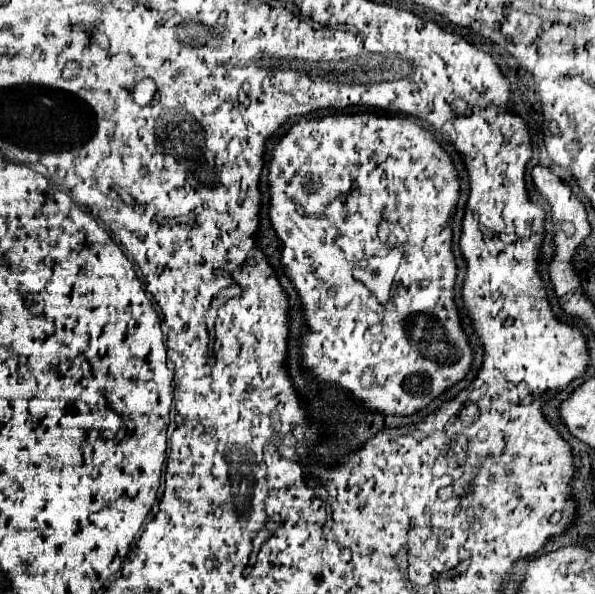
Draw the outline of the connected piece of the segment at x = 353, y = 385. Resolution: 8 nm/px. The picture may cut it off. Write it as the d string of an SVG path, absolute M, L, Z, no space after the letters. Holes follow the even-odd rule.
M359 112L356 114L346 114L346 116L324 116L316 120L302 120L298 122L274 148L272 160L270 160L270 220L272 226L282 240L282 266L284 272L290 274L290 280L296 284L298 294L302 298L302 306L306 312L306 322L308 322L308 336L304 338L302 346L302 364L304 368L310 368L318 380L332 384L336 388L348 390L354 400L358 400L364 408L382 412L382 414L414 414L422 408L426 408L438 394L442 394L446 388L454 386L464 378L468 372L468 366L472 364L472 350L466 342L464 330L460 326L458 318L458 308L454 304L454 280L456 280L456 262L452 256L452 230L450 230L450 220L454 216L458 192L460 192L460 180L456 176L454 164L450 156L440 148L440 144L434 140L430 132L420 128L418 124L410 122L408 118L390 118L390 116L378 116L378 113ZM386 220L398 222L406 230L406 244L402 246L402 262L396 272L394 284L392 284L392 294L390 294L390 306L378 304L378 298L364 286L364 282L352 276L352 272L366 270L368 260L374 256L385 257L388 253L387 247L378 239L378 226L380 222Z

